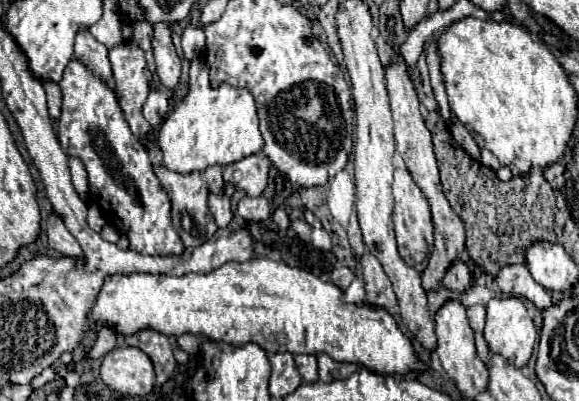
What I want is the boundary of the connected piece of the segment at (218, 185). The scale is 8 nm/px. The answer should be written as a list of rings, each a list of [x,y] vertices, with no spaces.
[[[211,166],[211,168],[207,168],[205,172],[203,172],[203,176],[205,176],[205,180],[207,180],[207,186],[209,186],[209,190],[211,192],[221,192],[221,188],[223,188],[223,178],[221,178],[221,166]]]

